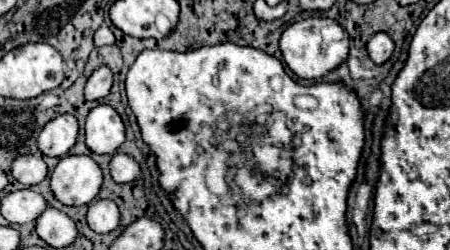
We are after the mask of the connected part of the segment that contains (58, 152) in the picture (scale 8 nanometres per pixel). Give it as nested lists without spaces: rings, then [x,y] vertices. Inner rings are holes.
[[[61,114],[45,124],[37,138],[37,144],[45,156],[63,158],[73,148],[77,134],[79,134],[77,120],[69,114]]]

